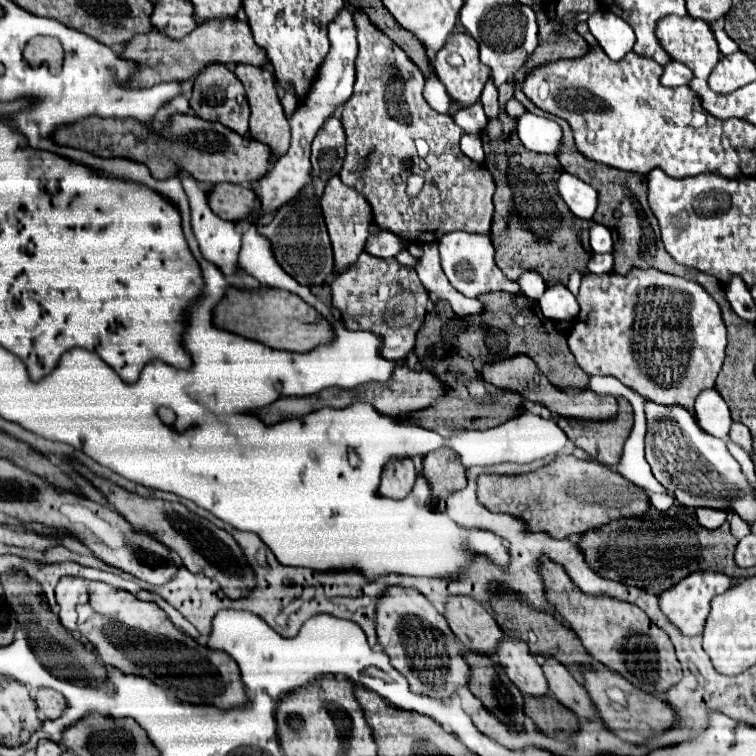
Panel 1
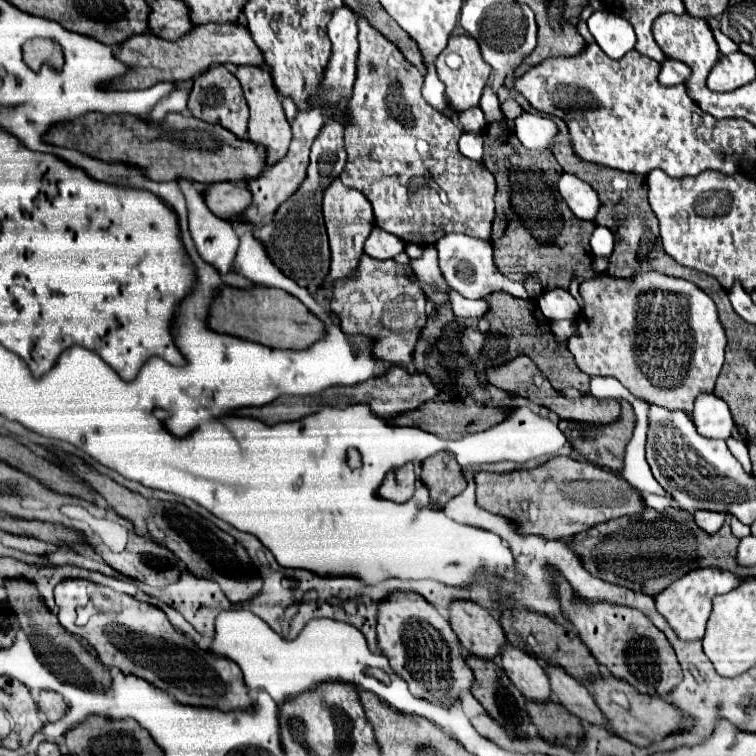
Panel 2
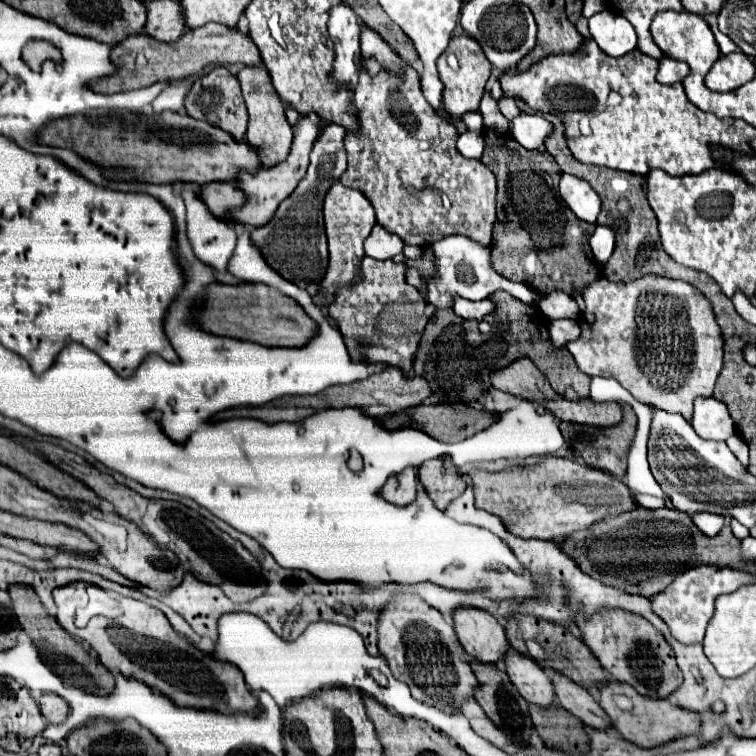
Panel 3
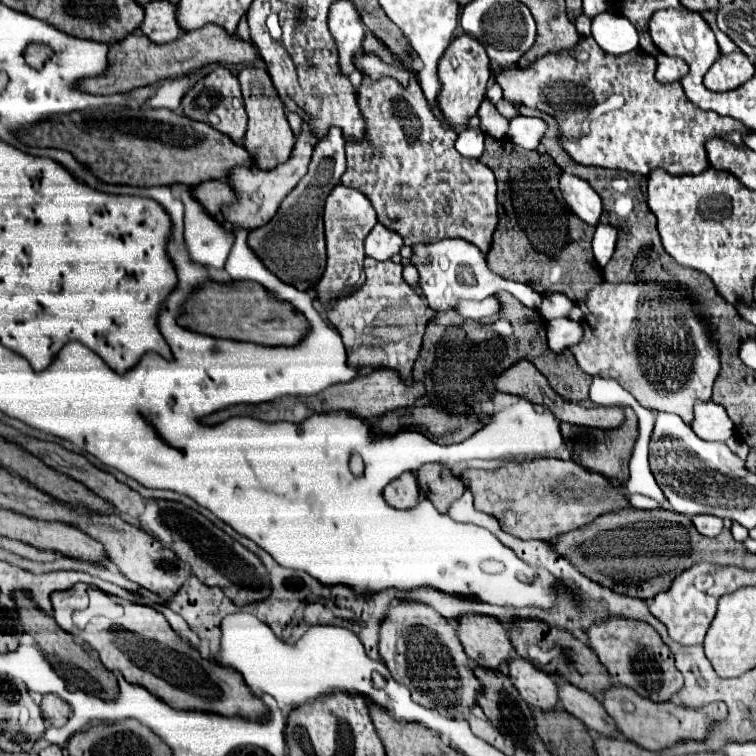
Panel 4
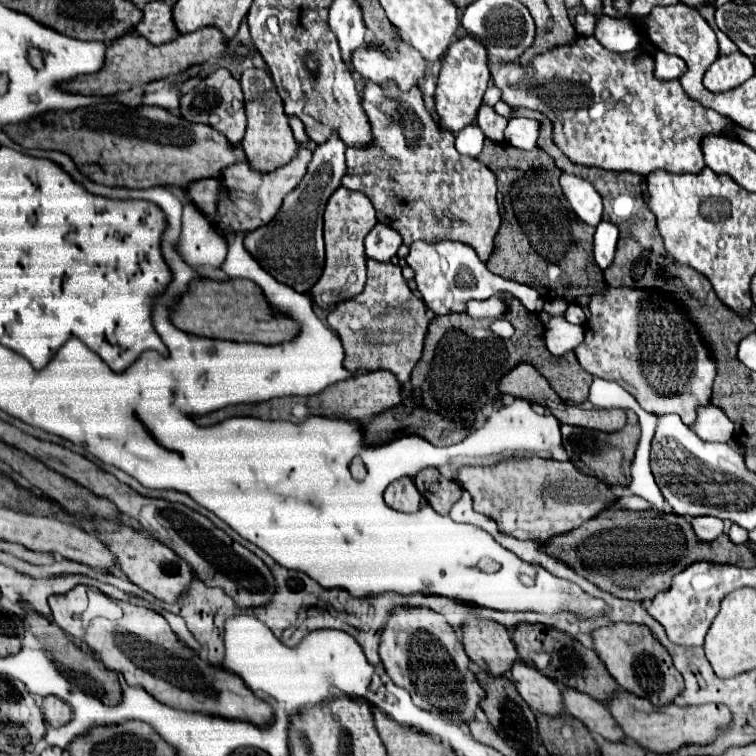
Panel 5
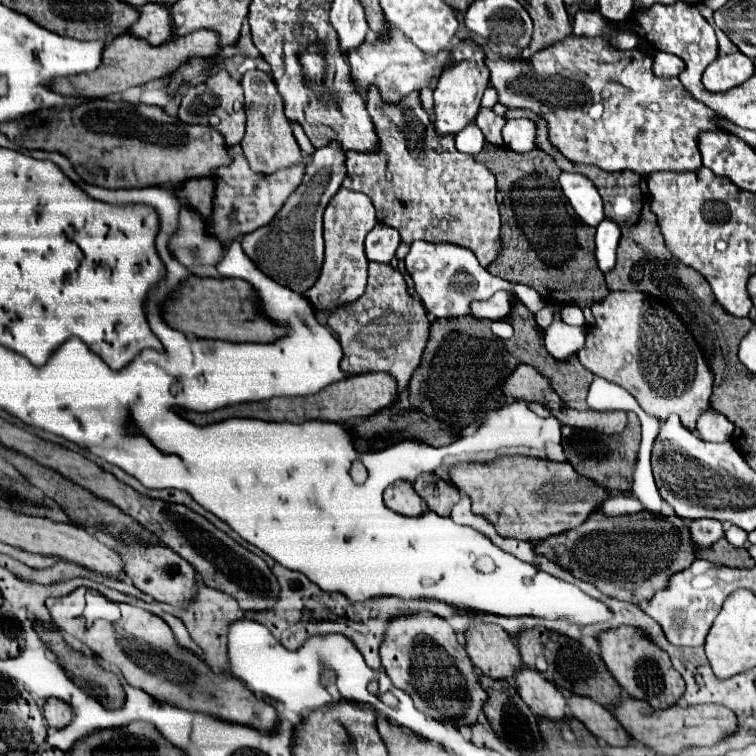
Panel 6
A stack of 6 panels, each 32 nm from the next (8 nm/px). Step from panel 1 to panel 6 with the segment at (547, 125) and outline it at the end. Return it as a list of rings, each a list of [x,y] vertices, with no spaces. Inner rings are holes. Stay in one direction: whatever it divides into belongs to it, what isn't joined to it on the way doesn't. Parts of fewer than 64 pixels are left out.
[[[528,118],[508,120],[502,130],[504,144],[516,152],[529,152],[536,144],[536,124]]]

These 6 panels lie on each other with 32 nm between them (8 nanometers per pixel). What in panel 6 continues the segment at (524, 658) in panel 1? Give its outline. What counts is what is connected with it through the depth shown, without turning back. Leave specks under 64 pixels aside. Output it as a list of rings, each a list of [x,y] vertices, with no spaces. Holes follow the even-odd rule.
[[[520,668],[520,672],[516,672],[514,676],[514,684],[522,700],[538,716],[546,716],[552,720],[570,716],[570,710],[566,706],[566,698],[562,696],[562,692],[552,682],[544,680],[540,672],[532,672],[530,668]]]

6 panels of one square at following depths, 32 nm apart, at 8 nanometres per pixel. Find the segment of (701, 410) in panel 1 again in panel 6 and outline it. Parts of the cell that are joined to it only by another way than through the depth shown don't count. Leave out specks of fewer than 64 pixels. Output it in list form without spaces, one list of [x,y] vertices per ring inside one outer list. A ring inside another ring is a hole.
[[[714,408],[702,412],[696,422],[696,434],[708,442],[728,442],[732,430],[734,424],[724,414],[716,414]]]

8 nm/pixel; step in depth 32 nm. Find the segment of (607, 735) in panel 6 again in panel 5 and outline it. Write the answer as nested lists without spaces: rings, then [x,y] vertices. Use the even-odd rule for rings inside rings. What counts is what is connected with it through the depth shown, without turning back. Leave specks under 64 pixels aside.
[[[562,688],[564,710],[584,722],[588,730],[596,736],[602,736],[610,742],[620,742],[624,738],[620,726],[614,722],[606,706],[584,692],[576,692],[574,688]]]

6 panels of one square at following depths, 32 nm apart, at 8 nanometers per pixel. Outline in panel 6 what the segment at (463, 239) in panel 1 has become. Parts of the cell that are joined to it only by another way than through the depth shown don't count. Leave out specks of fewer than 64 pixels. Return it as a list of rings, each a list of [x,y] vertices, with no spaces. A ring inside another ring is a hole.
[[[414,242],[410,246],[408,256],[404,258],[406,268],[414,280],[414,288],[430,314],[436,318],[450,318],[450,316],[466,316],[470,314],[472,300],[486,300],[498,290],[510,290],[530,312],[540,312],[546,302],[544,298],[520,284],[508,284],[494,274],[490,274],[478,260],[470,248],[460,248],[460,244],[428,244],[428,242]]]

